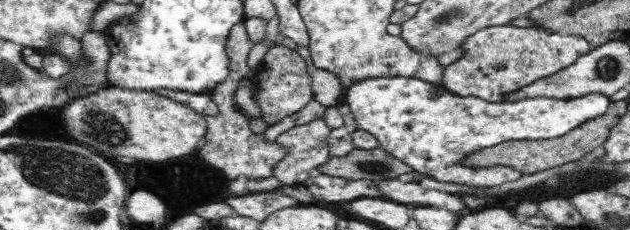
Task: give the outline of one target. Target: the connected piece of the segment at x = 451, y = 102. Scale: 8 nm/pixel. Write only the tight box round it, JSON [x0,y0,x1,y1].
[345,77,610,189]

